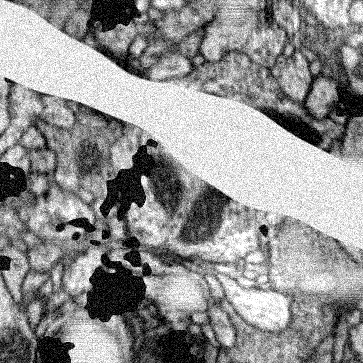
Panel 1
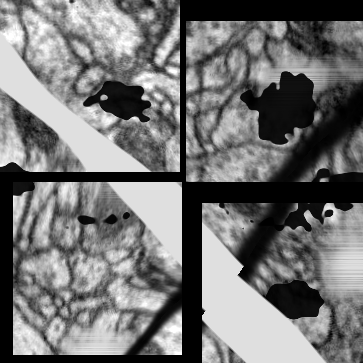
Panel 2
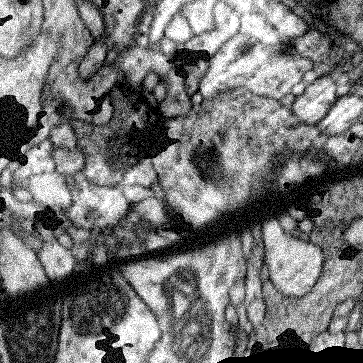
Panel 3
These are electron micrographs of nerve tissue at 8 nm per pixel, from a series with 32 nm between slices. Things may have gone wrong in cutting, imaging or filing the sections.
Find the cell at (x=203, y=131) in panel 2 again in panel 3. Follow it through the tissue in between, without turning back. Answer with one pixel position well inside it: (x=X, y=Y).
(x=193, y=78)

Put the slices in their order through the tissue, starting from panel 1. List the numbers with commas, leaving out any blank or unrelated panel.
1, 3, 2

